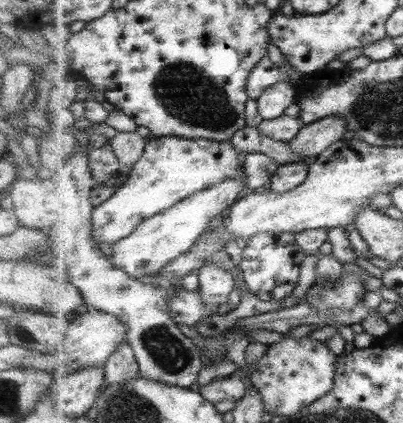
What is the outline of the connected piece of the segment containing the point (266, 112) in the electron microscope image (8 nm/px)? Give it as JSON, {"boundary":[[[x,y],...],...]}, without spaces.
{"boundary":[[[280,81],[280,83],[268,88],[264,91],[258,102],[259,114],[265,120],[275,120],[286,114],[286,110],[297,102],[297,94],[299,89],[288,81]]]}

